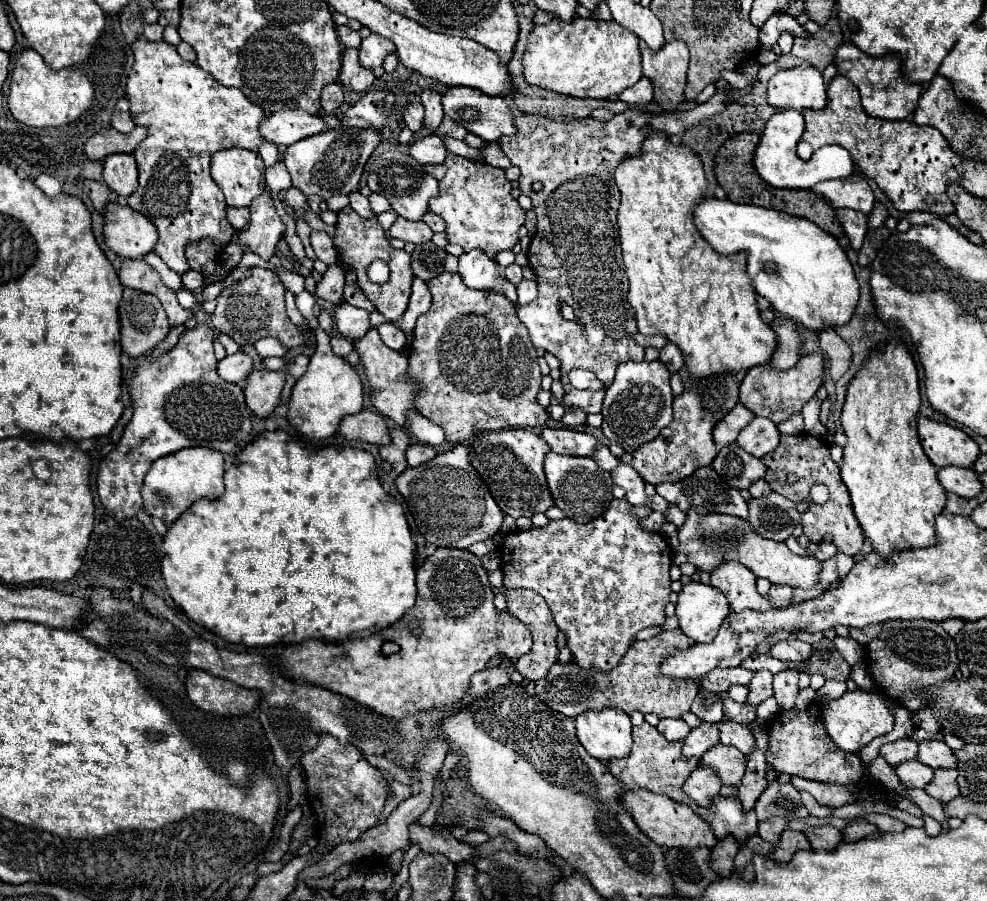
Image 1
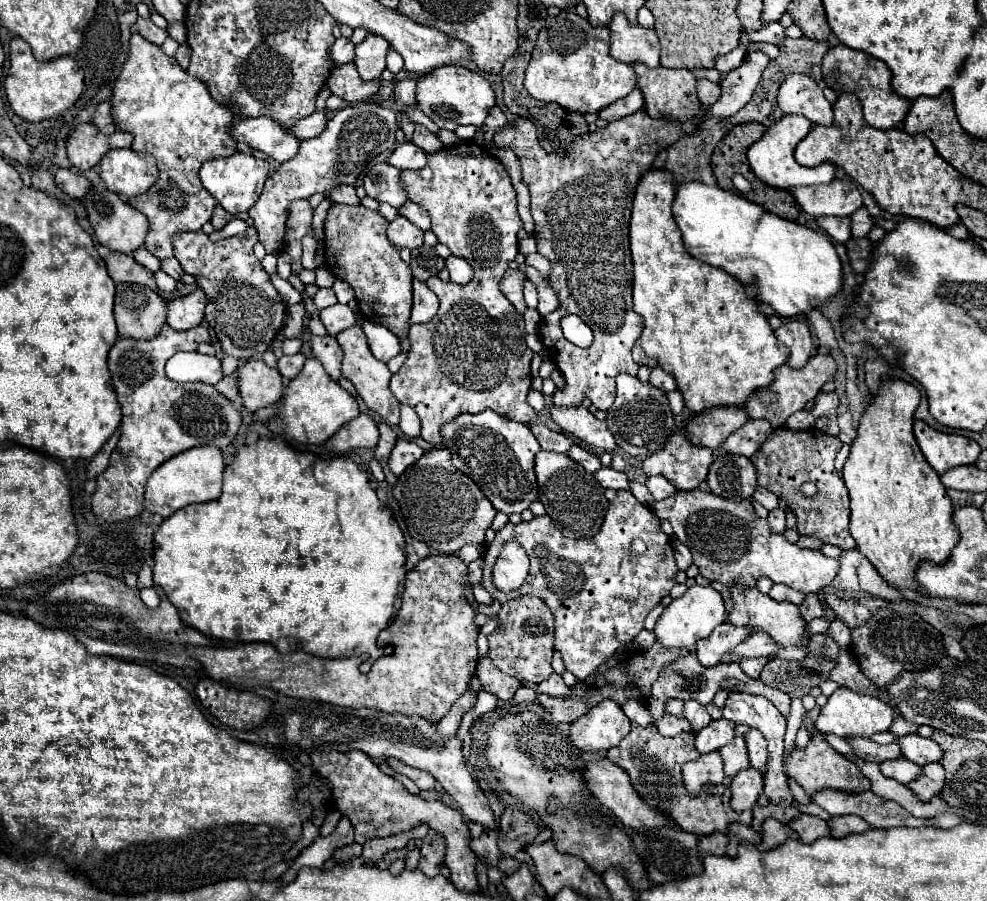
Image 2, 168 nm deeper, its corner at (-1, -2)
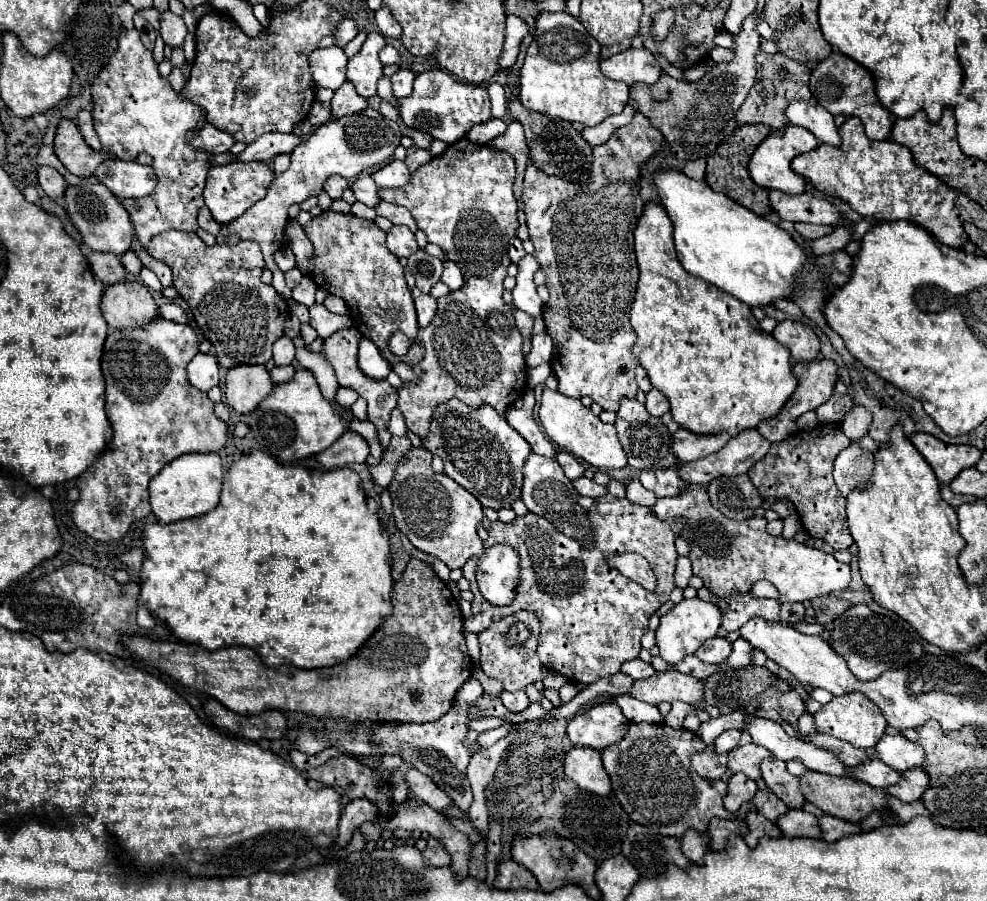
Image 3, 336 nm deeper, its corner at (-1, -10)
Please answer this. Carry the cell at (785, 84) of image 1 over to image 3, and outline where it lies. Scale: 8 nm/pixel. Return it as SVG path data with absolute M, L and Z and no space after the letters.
M793 101L787 107L787 117L791 125L799 125L809 129L821 143L839 147L841 137L837 133L837 127L833 123L833 115L827 113L821 105L811 105L805 101Z

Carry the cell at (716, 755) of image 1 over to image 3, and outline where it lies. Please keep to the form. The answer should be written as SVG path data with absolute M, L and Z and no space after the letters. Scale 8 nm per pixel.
M743 745L737 747L729 753L729 769L731 773L745 773L749 779L759 779L761 777L761 761L773 757L771 751L759 745Z

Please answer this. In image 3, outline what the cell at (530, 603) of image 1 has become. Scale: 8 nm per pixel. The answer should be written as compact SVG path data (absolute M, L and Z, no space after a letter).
M519 611L515 615L509 615L497 623L493 623L491 627L487 627L485 631L481 631L479 637L479 647L481 647L481 669L487 677L497 679L503 683L505 691L519 691L525 689L527 685L531 685L533 681L545 679L545 675L549 673L545 669L545 665L537 659L537 639L539 639L539 623L537 617L533 617L533 613L529 611Z

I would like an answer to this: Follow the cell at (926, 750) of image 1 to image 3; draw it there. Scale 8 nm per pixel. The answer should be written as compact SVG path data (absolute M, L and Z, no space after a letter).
M883 735L881 741L875 745L877 759L881 759L885 765L889 765L895 771L907 771L909 767L921 767L921 759L925 753L917 743L907 741L903 735Z

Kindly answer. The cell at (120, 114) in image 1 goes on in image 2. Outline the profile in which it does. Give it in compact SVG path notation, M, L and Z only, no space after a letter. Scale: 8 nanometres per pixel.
M101 103L95 111L95 117L93 117L93 123L97 125L97 129L105 135L113 135L117 131L115 127L115 121L111 117L111 103Z

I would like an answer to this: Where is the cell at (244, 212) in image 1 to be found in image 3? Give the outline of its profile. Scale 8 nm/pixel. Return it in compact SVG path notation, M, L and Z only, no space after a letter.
M201 207L199 209L197 221L199 221L199 227L205 229L205 231L209 231L211 235L217 235L217 231L223 227L223 225L217 225L217 221L211 217L211 211L207 207Z

